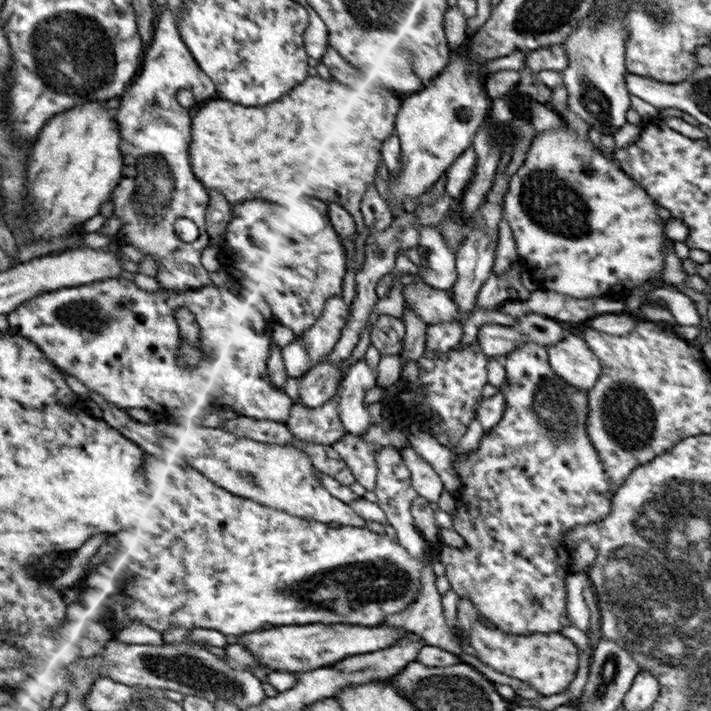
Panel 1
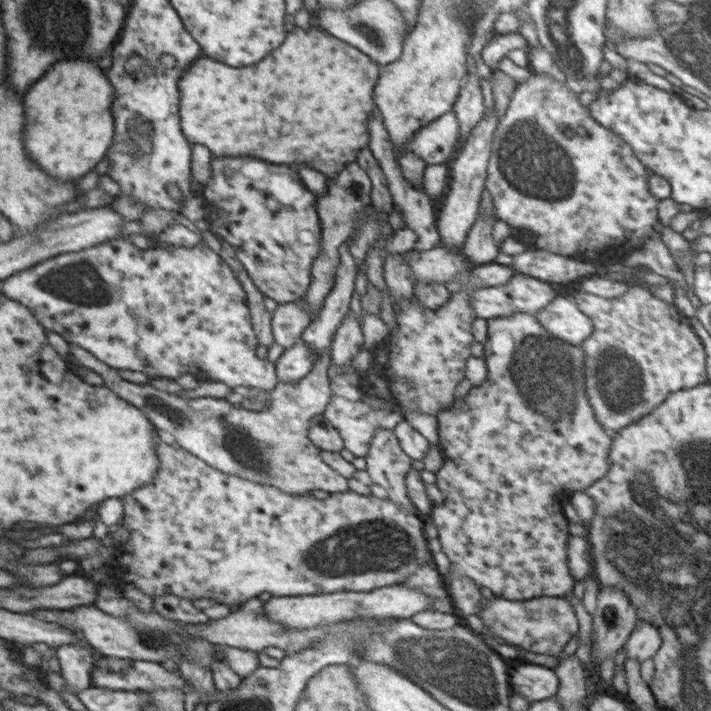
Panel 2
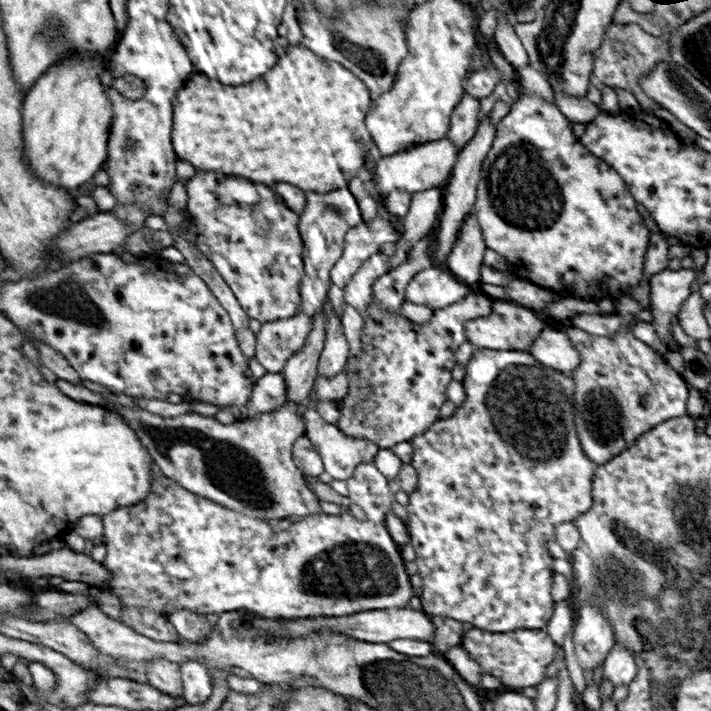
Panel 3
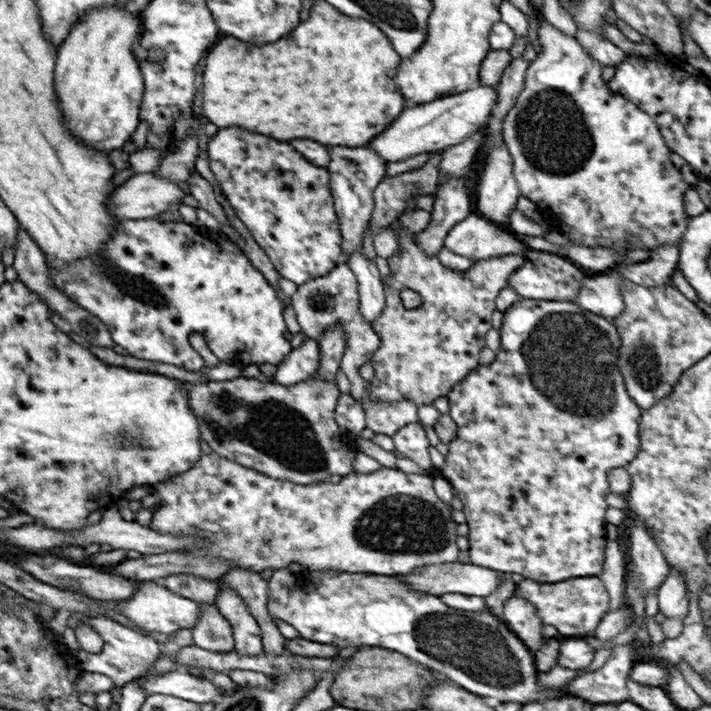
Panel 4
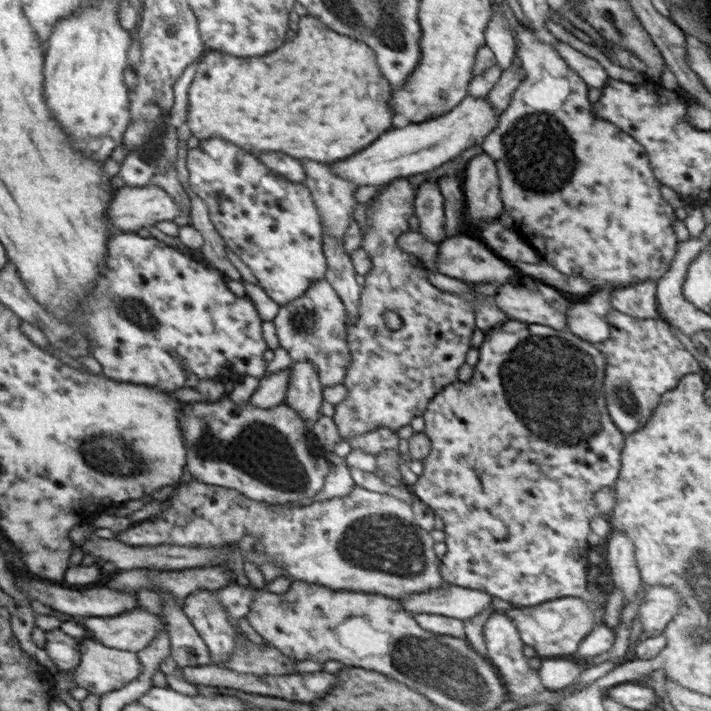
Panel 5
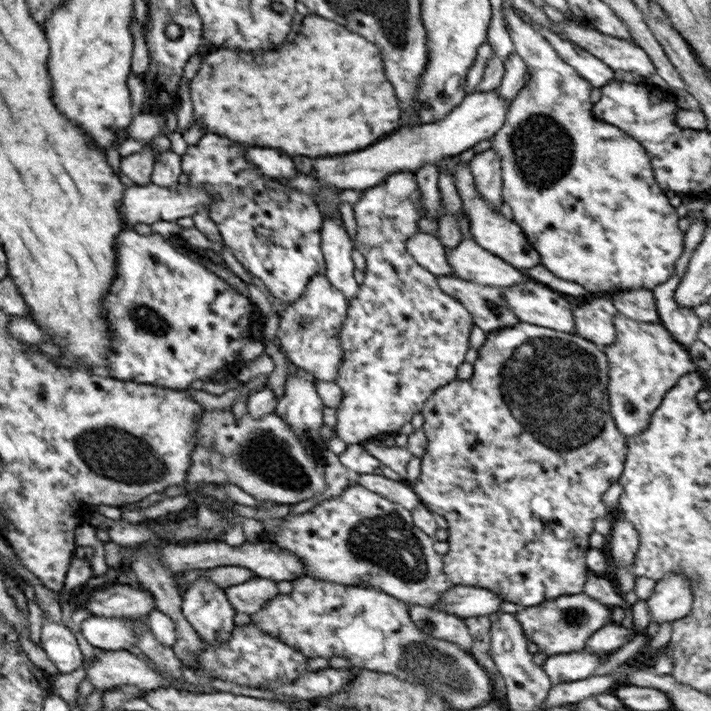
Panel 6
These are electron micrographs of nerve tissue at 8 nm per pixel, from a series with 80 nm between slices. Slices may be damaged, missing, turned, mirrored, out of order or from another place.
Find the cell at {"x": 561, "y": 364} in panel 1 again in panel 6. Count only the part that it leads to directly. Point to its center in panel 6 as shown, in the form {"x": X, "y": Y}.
{"x": 594, "y": 322}

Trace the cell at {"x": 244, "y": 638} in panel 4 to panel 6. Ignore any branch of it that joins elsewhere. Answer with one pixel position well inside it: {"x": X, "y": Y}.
{"x": 206, "y": 607}

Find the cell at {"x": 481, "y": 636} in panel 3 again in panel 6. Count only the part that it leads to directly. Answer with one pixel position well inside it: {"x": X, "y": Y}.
{"x": 562, "y": 626}

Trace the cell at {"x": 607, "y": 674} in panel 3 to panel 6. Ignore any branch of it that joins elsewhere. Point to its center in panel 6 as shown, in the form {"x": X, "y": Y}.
{"x": 672, "y": 599}

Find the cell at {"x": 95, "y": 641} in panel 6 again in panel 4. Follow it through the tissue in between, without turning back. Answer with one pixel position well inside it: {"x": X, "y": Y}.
{"x": 153, "y": 607}

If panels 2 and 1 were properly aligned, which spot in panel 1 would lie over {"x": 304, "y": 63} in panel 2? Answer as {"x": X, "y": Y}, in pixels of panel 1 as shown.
{"x": 321, "y": 106}

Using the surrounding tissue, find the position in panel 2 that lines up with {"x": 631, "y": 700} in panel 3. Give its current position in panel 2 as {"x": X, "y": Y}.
{"x": 659, "y": 667}

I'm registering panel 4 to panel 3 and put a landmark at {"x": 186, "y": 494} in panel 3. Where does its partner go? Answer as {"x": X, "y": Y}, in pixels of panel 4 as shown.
{"x": 230, "y": 458}

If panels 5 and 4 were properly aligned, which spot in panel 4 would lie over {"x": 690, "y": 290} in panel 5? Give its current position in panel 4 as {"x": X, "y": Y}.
{"x": 709, "y": 265}

